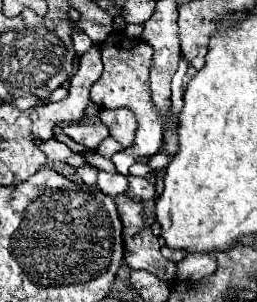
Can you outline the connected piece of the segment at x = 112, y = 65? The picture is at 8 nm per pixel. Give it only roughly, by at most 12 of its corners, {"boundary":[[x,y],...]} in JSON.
{"boundary":[[111,32],[97,46],[99,108],[127,106],[139,120],[129,152],[111,158],[119,174],[159,150],[163,126],[151,106],[153,48]]}

